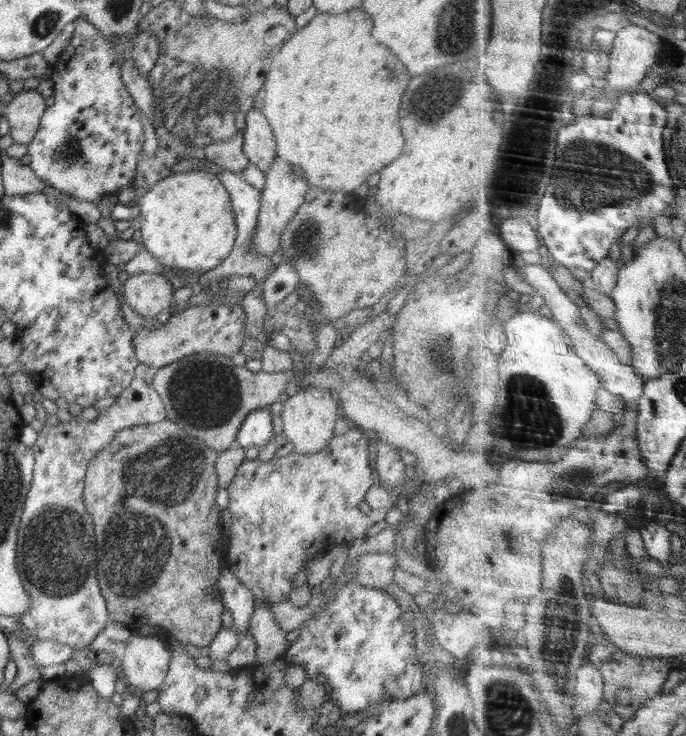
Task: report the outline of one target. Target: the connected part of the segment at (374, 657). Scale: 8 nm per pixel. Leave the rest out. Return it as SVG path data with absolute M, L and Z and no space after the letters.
M347 583L340 590L332 590L332 596L325 604L323 611L316 613L299 628L296 642L284 653L286 664L304 666L307 680L314 680L324 686L326 698L341 708L341 712L364 712L368 717L371 708L381 699L410 698L413 694L423 692L423 666L416 655L414 629L404 619L400 605L380 590Z

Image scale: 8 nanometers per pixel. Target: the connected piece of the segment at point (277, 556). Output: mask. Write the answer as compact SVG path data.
M353 428L343 435L334 435L317 453L300 454L293 450L285 456L274 456L268 462L245 458L237 468L235 477L226 486L229 492L227 509L232 515L226 564L227 570L238 576L240 583L255 595L256 607L271 608L275 602L290 600L294 578L310 559L364 536L372 526L365 504L366 491L376 484L370 467L373 461L368 453L371 439L373 435L369 432Z

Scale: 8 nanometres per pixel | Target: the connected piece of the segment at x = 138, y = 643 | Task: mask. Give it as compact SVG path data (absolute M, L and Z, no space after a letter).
M132 634L124 648L122 678L140 691L156 690L163 682L172 654L167 643L157 636Z

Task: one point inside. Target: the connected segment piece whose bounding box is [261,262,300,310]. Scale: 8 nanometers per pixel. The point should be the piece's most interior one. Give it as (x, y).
(280, 283)

